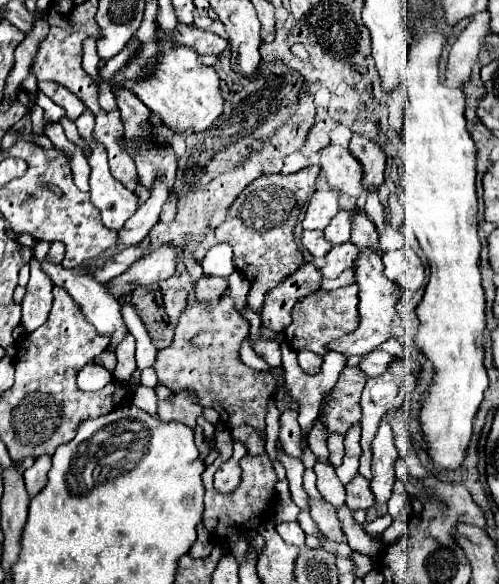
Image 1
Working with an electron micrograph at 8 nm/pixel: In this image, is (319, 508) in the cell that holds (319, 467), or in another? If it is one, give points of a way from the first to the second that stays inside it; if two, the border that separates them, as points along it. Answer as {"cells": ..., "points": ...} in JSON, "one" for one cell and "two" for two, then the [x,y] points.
{"cells":"two","points":[[313,469],[316,475],[316,486],[320,494],[324,497],[324,500],[327,500],[337,509]]}

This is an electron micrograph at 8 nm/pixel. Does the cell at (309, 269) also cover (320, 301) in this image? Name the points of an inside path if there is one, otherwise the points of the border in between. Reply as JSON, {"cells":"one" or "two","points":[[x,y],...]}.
{"cells":"two","points":[[283,332],[292,323],[292,308],[300,300],[320,289]]}

